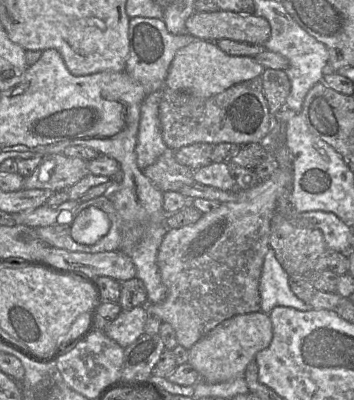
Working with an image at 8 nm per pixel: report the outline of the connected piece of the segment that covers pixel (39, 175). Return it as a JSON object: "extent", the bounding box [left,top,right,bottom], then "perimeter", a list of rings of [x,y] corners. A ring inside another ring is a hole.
{"extent":[22,154,89,189],"perimeter":[[[47,154],[42,157],[34,172],[24,177],[22,189],[69,189],[89,174],[88,162],[64,154]]]}

